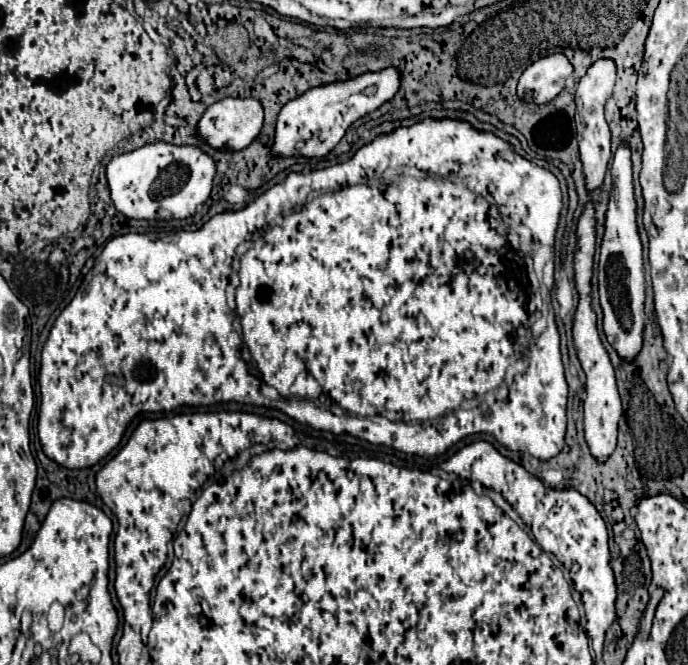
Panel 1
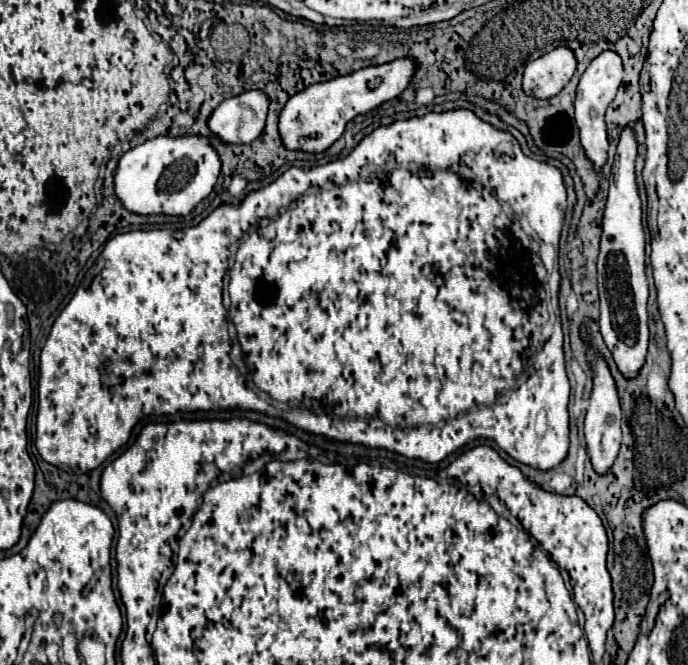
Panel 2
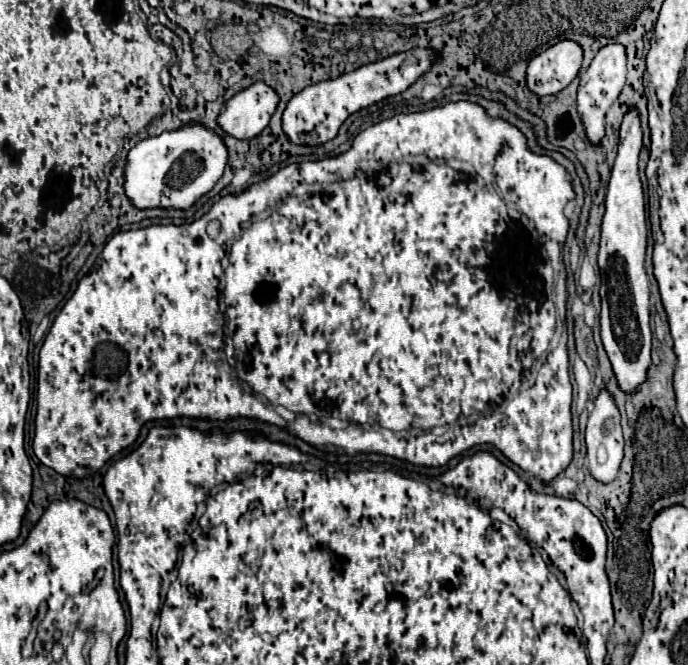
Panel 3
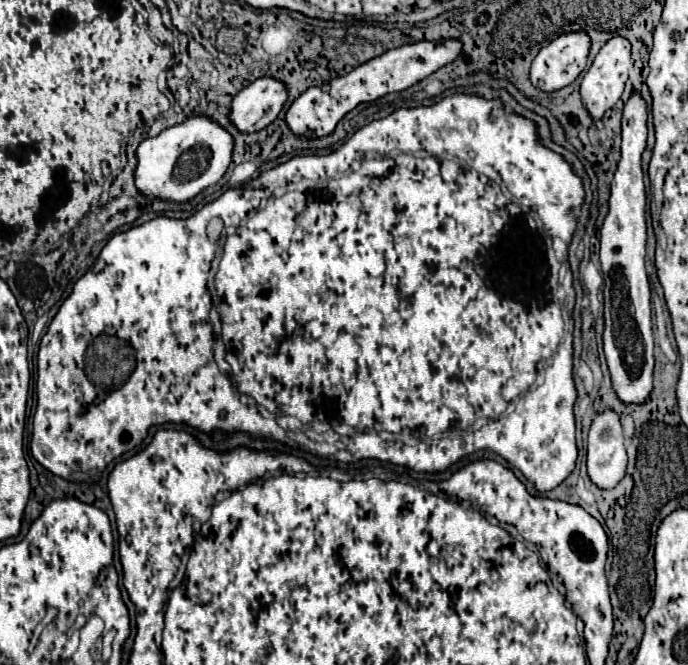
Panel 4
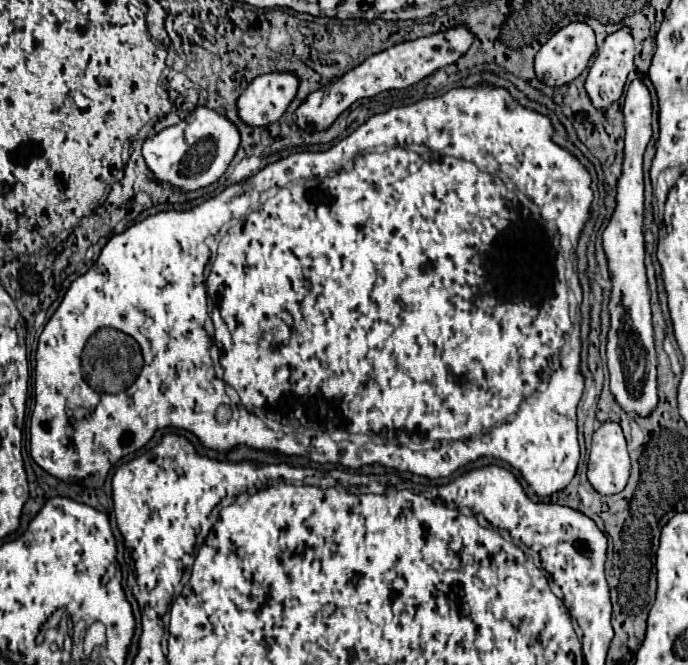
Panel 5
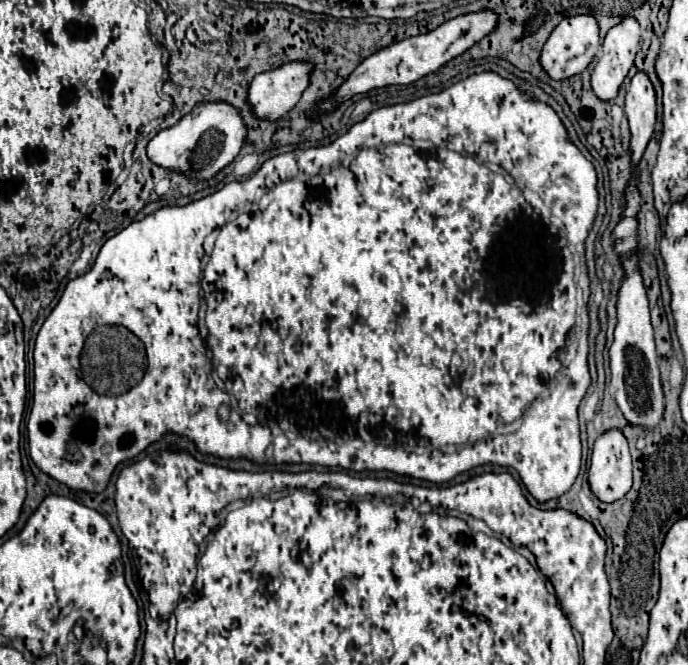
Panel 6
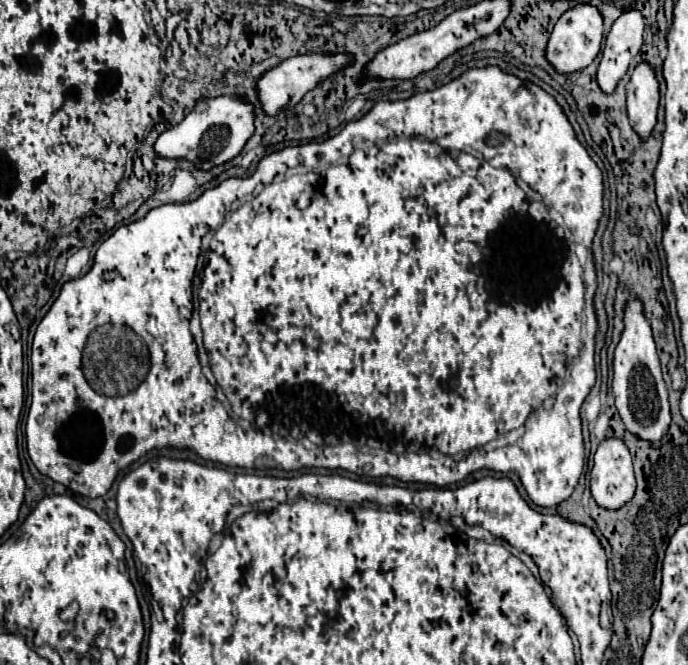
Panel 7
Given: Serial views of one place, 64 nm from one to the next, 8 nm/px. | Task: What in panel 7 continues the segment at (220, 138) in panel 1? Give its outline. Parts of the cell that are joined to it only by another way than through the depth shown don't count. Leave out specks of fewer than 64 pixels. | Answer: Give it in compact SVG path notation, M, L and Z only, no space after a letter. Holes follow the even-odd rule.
M302 54L302 56L294 56L294 58L284 60L276 68L262 74L258 78L258 82L256 82L258 102L260 102L262 110L264 110L264 114L276 116L276 114L280 114L284 110L294 108L308 90L312 90L316 84L320 84L320 80L324 80L324 76L334 74L336 68L344 68L344 64L352 64L352 56L348 56L348 54L340 54L340 56Z

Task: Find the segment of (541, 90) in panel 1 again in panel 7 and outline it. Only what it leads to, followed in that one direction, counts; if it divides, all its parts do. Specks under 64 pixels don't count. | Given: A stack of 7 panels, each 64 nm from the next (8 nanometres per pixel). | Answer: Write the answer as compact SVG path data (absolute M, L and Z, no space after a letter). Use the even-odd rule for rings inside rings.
M580 4L560 16L556 22L548 48L546 48L546 60L558 74L572 74L584 70L600 52L600 42L602 42L602 16L600 12L590 6L590 4Z

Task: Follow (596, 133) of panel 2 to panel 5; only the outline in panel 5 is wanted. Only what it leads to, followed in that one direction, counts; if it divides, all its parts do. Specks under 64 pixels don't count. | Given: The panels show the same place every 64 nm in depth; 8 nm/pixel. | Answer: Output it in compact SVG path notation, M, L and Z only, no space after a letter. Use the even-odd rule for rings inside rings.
M628 30L614 32L604 40L584 82L586 94L596 110L602 112L622 96L626 78L632 70L632 60L634 40Z

